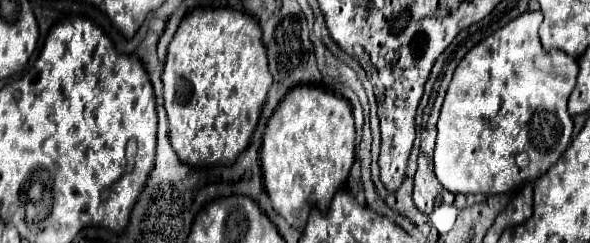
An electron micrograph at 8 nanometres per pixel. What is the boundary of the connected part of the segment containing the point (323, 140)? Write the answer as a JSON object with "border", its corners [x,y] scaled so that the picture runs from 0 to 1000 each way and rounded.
{"border":[[[547,358],[493,366],[459,473],[442,605],[442,704],[463,860],[497,934],[517,934],[531,852],[554,868],[602,663],[598,457],[585,399]]]}

